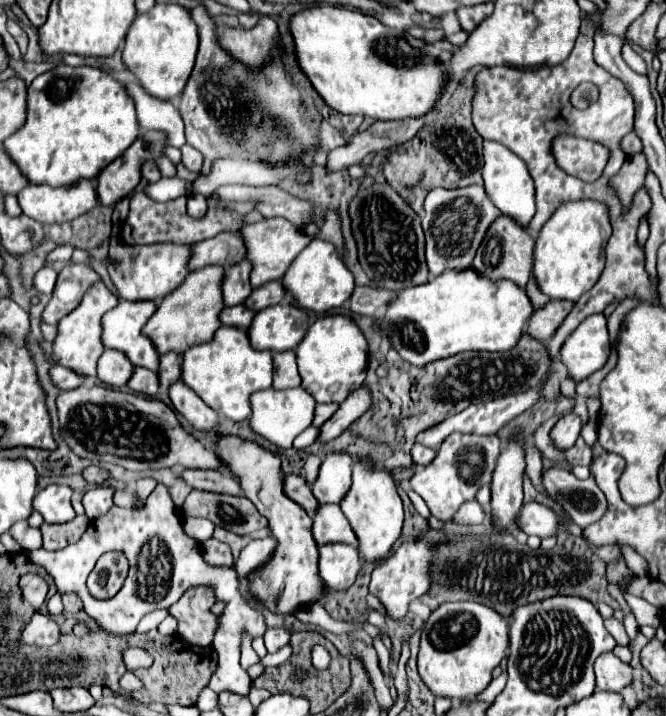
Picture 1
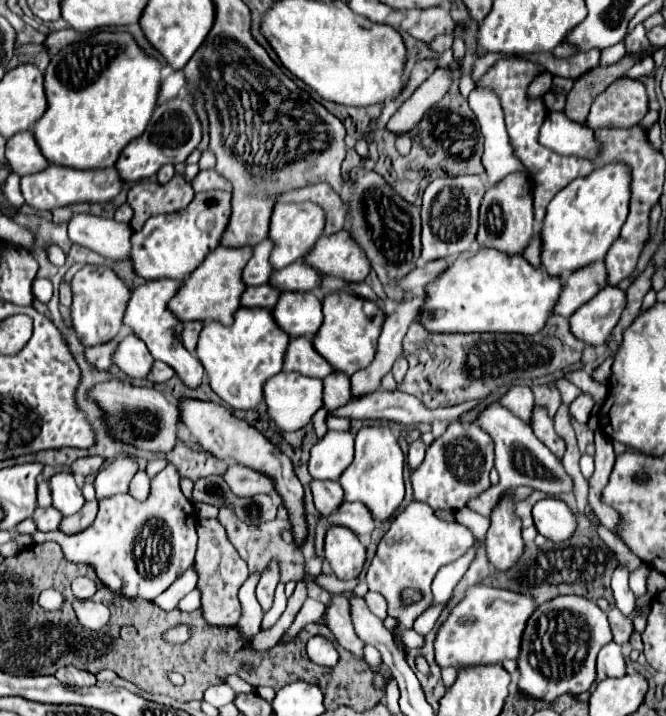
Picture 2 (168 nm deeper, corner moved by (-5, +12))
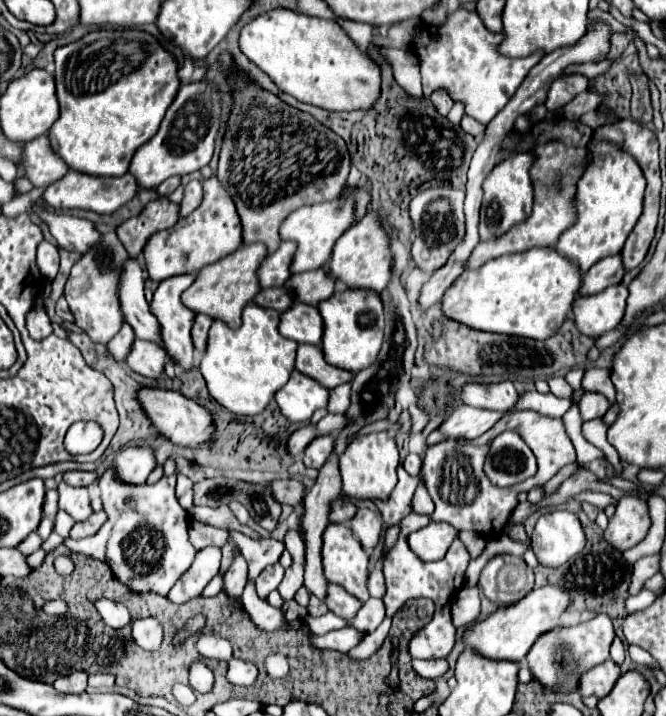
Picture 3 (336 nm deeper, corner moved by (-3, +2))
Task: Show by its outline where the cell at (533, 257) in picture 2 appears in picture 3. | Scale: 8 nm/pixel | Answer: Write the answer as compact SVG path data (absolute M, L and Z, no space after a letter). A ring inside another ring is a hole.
M548 142L544 146L536 146L534 148L536 162L530 168L530 178L532 178L532 186L534 186L534 210L530 214L530 218L520 224L514 226L508 234L504 234L502 238L494 238L488 242L480 242L474 248L474 254L470 254L470 266L466 266L468 270L474 270L478 266L482 266L486 260L504 256L504 254L522 254L530 248L548 248L554 246L554 242L558 242L558 236L574 224L574 208L572 208L572 198L576 192L576 182L580 178L580 166L586 160L586 150L584 148L568 148L560 142ZM556 176L562 176L562 188L556 188Z

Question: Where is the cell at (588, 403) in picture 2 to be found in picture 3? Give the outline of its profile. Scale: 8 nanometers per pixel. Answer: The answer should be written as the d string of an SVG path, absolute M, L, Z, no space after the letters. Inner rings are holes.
M584 392L580 402L578 402L578 408L580 408L582 422L586 422L586 420L592 420L592 418L602 418L606 414L606 410L610 408L610 404L602 394Z

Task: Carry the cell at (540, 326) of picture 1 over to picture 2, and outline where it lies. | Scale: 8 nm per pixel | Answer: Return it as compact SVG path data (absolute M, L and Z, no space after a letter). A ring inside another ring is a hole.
M604 260L588 264L588 268L580 268L564 276L564 288L560 300L554 308L554 314L572 316L588 298L596 296L602 288L608 286L608 272Z

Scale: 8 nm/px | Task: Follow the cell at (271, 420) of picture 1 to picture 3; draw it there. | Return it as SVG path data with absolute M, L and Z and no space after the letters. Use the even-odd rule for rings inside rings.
M294 370L286 386L280 388L274 398L288 422L308 422L314 410L326 408L328 390L312 378Z

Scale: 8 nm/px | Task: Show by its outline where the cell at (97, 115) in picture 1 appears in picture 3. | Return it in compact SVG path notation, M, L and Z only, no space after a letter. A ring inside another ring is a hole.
M102 28L88 32L84 38L58 48L54 52L54 60L60 118L48 130L50 146L70 170L82 170L82 174L98 176L126 174L132 154L156 134L166 108L178 92L180 80L176 76L176 60L156 42L154 36L134 28Z

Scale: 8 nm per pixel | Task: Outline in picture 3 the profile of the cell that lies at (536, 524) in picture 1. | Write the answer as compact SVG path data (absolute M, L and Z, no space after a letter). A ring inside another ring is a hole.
M568 510L542 514L530 540L538 562L544 566L562 566L586 544L578 516Z

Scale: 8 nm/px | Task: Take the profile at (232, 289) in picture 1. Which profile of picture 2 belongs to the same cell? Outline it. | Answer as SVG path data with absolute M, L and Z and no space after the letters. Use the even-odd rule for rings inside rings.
M270 238L262 240L260 244L254 246L254 254L250 258L250 262L244 268L242 280L246 286L260 286L266 284L272 276L272 264L270 264L270 252L272 252L274 244Z

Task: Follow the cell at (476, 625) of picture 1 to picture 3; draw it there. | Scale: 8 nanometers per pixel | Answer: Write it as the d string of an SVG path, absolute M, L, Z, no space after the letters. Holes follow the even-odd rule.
M558 586L534 588L530 590L530 594L526 594L526 598L514 602L514 606L500 606L482 622L476 622L474 626L466 628L462 640L468 648L472 648L484 658L520 662L540 634L560 626L558 618L566 610L566 606L568 606L568 594L562 588Z

